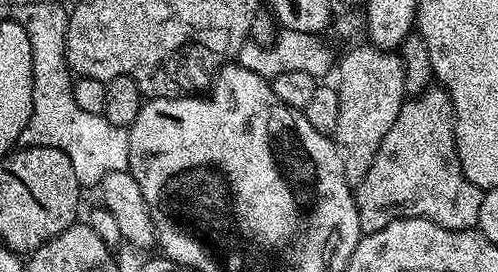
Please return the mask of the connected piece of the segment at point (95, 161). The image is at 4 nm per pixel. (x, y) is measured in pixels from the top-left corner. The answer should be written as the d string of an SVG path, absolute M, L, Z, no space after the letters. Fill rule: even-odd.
M30 28L28 44L32 44L32 116L20 132L18 146L60 148L72 161L79 187L86 191L92 186L92 176L100 178L104 168L118 171L118 132L101 113L86 110L74 95L75 79L66 64L65 29Z

